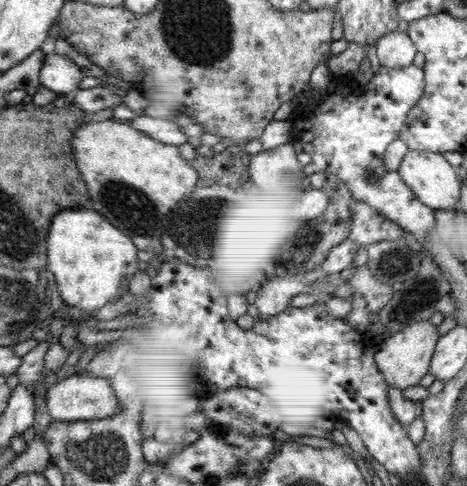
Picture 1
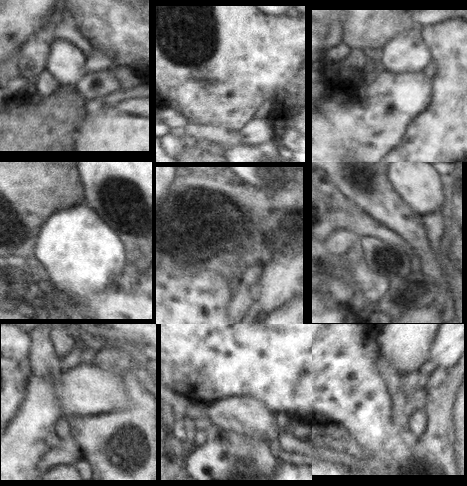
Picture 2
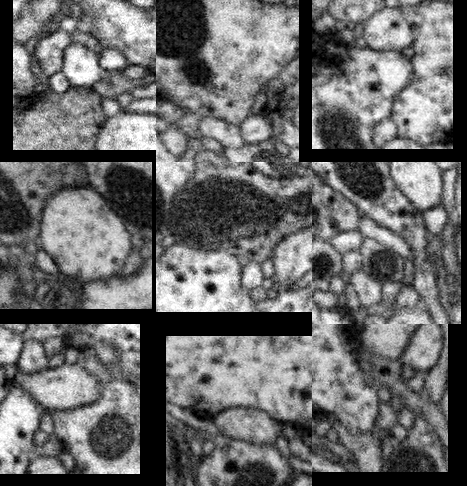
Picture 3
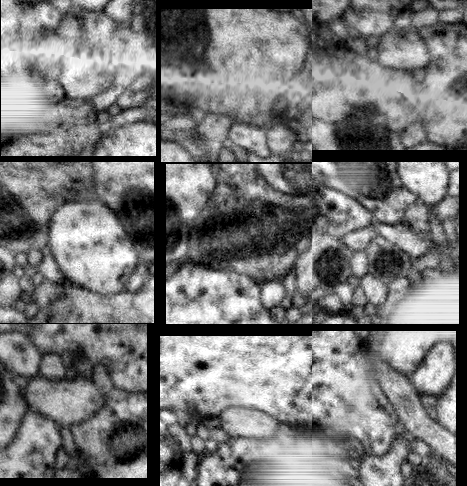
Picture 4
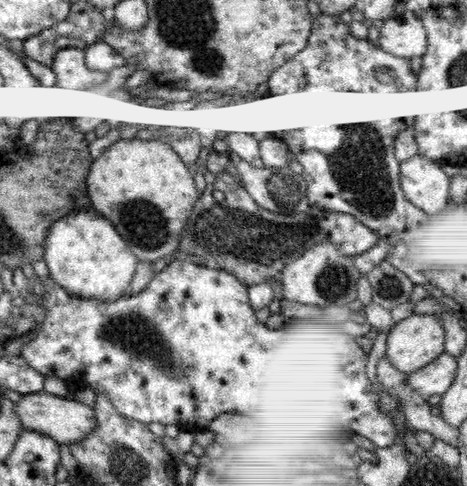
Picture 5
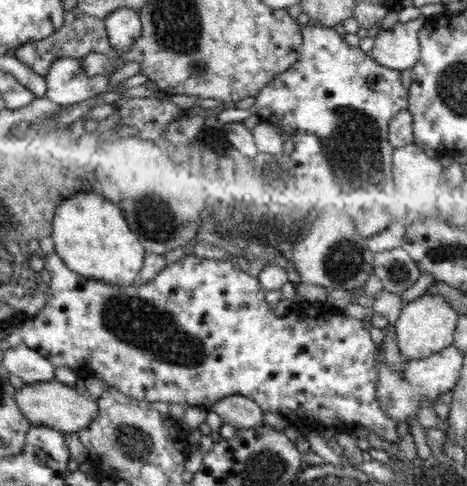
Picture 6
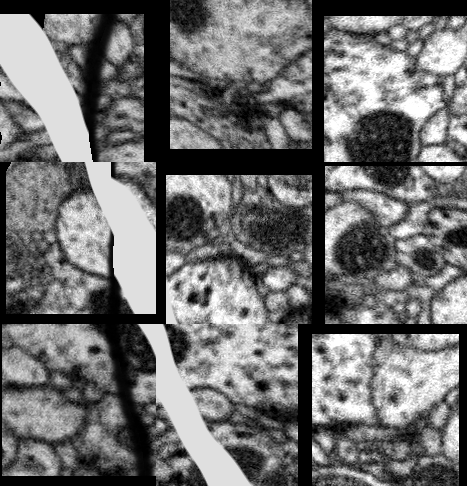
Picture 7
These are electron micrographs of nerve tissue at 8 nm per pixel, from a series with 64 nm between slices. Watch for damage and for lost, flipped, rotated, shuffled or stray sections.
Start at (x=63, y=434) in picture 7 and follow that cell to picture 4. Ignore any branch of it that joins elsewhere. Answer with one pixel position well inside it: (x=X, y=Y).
(x=68, y=402)

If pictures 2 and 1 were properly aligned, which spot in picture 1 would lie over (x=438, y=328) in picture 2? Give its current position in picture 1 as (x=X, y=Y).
(x=435, y=347)

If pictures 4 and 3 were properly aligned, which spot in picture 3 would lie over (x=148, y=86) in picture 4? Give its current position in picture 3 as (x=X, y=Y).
(x=155, y=82)

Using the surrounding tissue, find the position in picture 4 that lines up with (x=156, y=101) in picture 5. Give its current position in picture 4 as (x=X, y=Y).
(x=169, y=116)

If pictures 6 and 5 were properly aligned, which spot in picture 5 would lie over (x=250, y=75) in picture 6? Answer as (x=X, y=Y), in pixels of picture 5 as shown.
(x=258, y=63)

